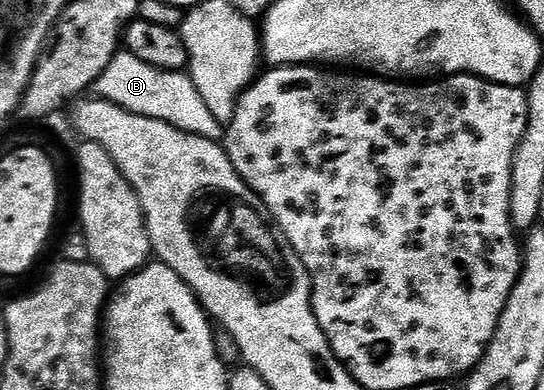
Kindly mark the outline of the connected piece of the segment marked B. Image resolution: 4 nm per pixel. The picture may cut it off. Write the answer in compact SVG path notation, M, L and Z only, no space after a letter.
M128 52L117 53L111 65L94 83L93 91L98 98L119 108L153 120L161 120L180 131L207 137L209 140L220 140L224 136L223 125L211 113L188 74L151 66Z

